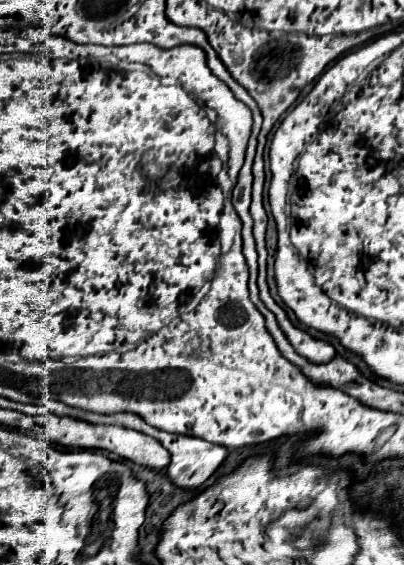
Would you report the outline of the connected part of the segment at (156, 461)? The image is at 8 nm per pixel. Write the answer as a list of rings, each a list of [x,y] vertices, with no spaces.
[[[64,416],[64,444],[60,446],[70,446],[70,448],[102,448],[108,452],[114,452],[116,456],[124,458],[124,460],[132,460],[136,464],[148,466],[152,470],[158,472],[166,472],[168,462],[170,462],[170,454],[168,450],[152,436],[146,436],[138,430],[130,430],[130,428],[122,428],[122,426],[104,426],[104,424],[90,424],[84,420],[76,420],[70,416]]]

